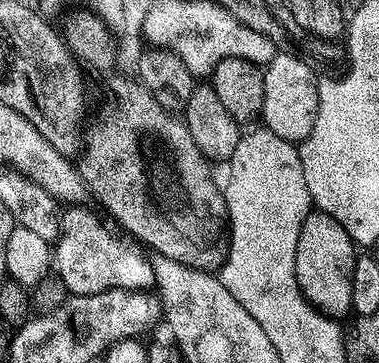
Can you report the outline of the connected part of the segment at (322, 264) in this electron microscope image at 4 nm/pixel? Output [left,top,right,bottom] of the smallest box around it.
[295,211,358,319]

